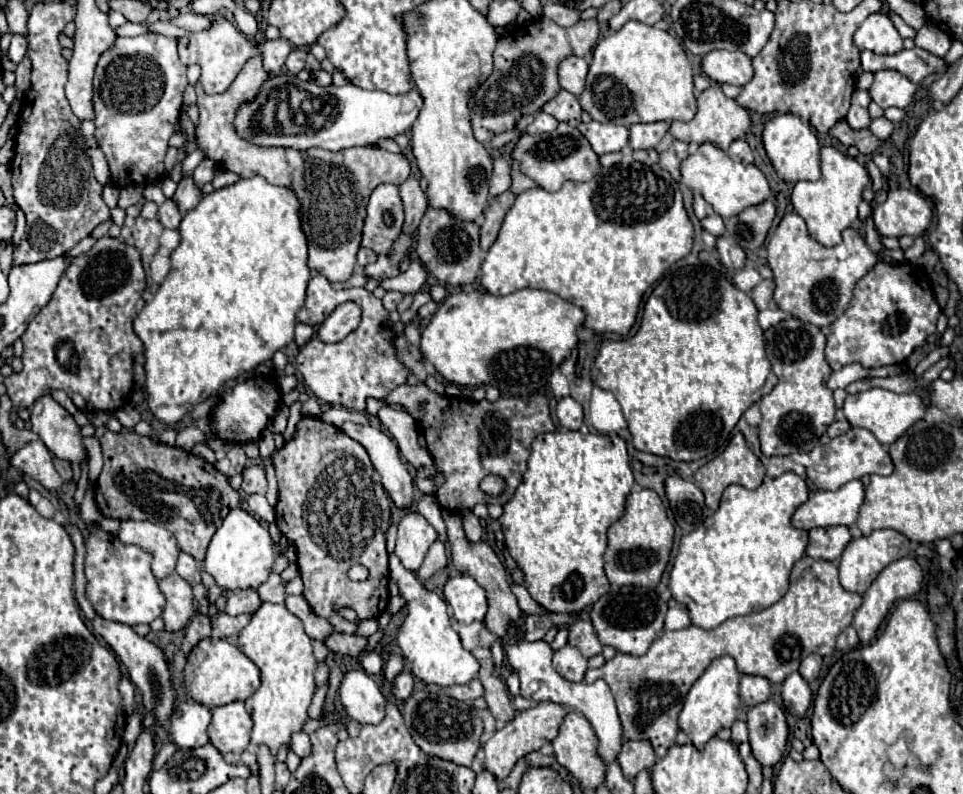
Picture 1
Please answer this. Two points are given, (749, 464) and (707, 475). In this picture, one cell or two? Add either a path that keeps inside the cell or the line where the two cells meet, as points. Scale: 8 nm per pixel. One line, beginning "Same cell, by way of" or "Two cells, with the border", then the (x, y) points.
Same cell, by way of (730, 471)

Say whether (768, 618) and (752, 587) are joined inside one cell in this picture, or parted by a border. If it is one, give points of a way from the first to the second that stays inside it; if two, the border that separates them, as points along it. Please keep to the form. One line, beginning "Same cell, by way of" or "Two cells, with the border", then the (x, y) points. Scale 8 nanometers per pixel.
Two cells, with the border (713, 629), (727, 621), (727, 619), (762, 611), (780, 601), (789, 590), (791, 571), (800, 560)

